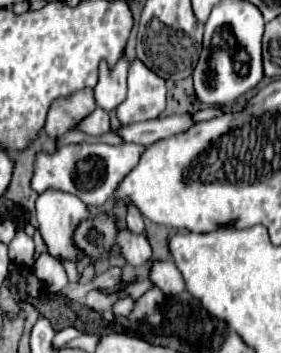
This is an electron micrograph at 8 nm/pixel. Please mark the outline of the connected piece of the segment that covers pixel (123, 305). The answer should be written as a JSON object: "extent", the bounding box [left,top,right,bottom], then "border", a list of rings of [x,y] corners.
{"extent":[114,296,136,316],"border":[[[128,296],[128,298],[122,298],[122,300],[118,300],[116,304],[114,304],[114,314],[116,316],[128,316],[132,310],[134,310],[134,306],[136,306],[136,298],[132,298],[132,296]]]}

